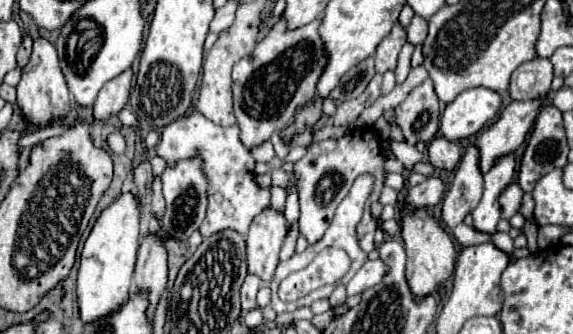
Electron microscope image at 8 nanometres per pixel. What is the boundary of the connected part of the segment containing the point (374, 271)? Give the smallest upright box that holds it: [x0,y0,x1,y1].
[347,260,387,296]

